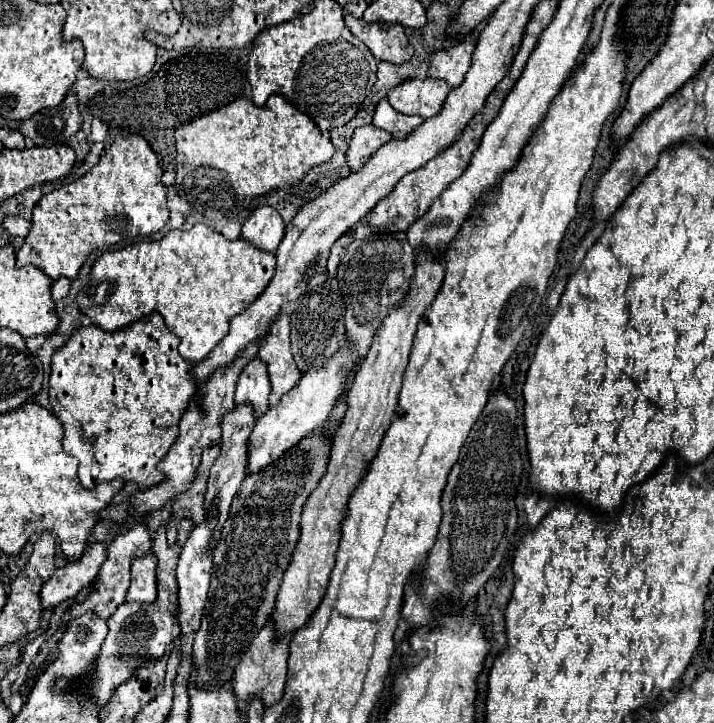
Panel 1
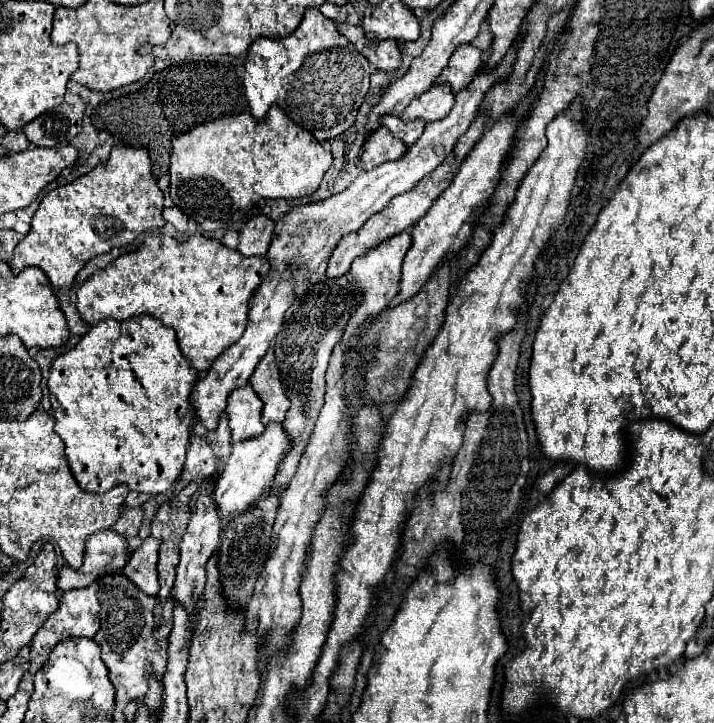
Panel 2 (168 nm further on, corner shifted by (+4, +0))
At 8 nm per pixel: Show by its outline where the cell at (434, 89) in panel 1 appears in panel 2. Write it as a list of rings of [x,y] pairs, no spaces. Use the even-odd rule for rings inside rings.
[[[433,85],[427,93],[415,97],[403,111],[401,119],[403,121],[415,121],[415,119],[425,119],[425,121],[439,121],[449,115],[451,107],[455,103],[455,95],[451,93],[451,87],[445,85]]]

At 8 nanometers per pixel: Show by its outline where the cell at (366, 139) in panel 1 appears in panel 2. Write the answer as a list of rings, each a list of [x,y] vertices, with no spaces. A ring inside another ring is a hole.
[[[381,127],[379,131],[375,131],[375,135],[371,135],[371,139],[365,141],[361,163],[365,169],[373,169],[385,161],[397,161],[399,157],[403,157],[405,151],[407,145],[401,139],[397,139],[391,131]]]

